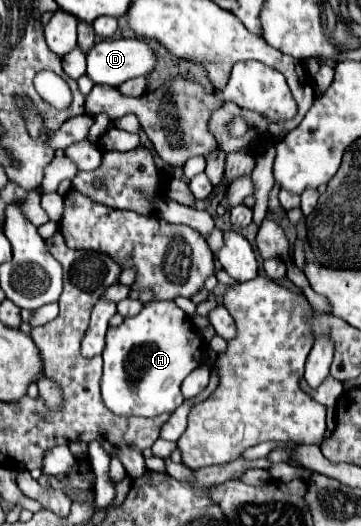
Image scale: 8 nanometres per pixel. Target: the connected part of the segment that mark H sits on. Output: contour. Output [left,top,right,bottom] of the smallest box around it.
[101,301,205,417]

